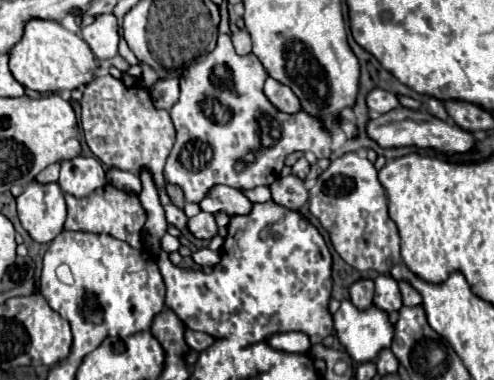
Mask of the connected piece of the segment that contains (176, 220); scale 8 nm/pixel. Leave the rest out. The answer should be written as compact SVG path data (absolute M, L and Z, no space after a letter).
M98 75L92 83L84 87L84 97L80 101L82 109L92 109L82 117L82 131L84 139L94 153L106 167L116 167L122 171L138 173L142 167L150 167L154 171L154 181L158 183L162 205L166 211L166 219L176 229L186 229L188 217L182 209L176 209L166 191L162 189L162 167L166 157L174 145L176 131L168 111L158 111L152 105L148 89L142 87L126 87L122 81L114 79L112 75Z

